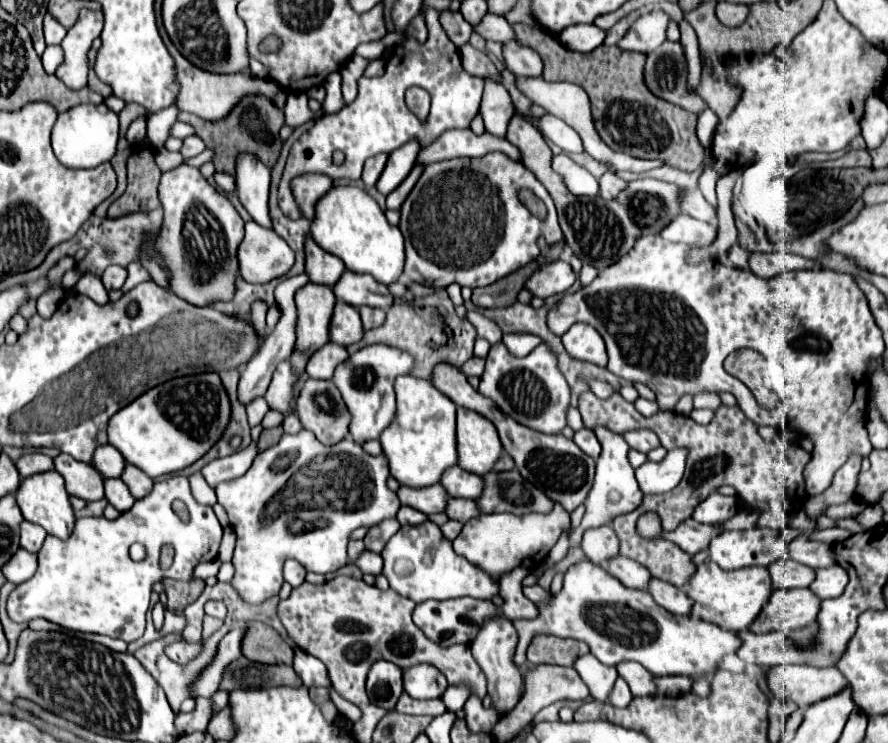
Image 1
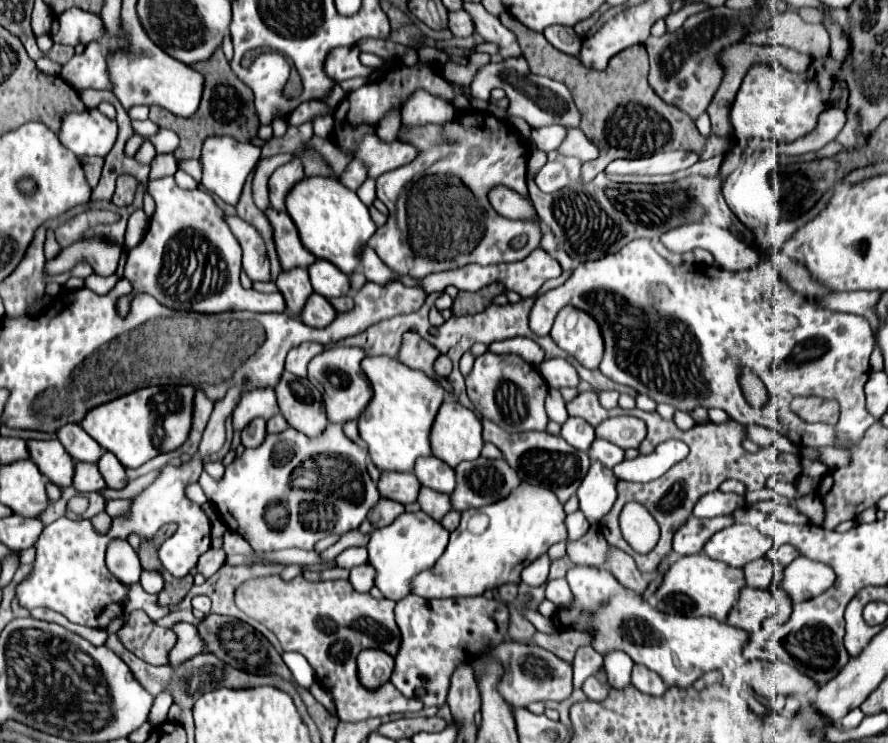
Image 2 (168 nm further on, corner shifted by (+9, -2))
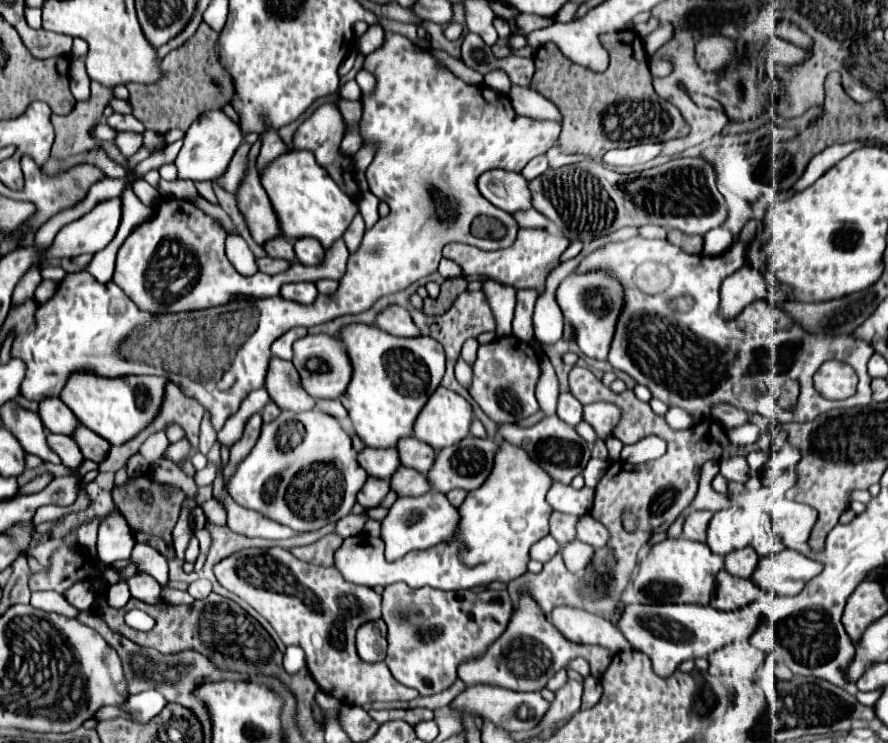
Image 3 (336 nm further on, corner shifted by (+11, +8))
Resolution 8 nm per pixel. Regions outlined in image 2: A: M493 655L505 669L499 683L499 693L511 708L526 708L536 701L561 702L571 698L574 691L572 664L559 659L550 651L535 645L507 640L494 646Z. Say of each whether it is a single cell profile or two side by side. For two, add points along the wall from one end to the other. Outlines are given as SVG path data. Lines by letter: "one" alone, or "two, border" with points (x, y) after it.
A: one

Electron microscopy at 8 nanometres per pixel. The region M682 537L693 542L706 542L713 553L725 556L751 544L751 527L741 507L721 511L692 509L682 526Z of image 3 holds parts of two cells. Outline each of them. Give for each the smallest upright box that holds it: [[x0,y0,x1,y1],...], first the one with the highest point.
[[706,507,753,556],[682,509,713,542]]

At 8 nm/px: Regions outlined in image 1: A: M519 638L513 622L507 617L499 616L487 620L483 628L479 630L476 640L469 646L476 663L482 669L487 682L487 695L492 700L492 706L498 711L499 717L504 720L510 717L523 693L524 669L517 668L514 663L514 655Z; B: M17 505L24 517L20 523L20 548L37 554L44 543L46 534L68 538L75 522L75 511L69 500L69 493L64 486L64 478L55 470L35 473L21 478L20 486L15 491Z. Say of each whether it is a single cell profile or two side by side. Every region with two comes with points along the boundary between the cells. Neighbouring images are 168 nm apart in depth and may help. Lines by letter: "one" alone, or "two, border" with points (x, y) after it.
A: one
B: two, border (24, 520), (38, 524), (47, 533)

